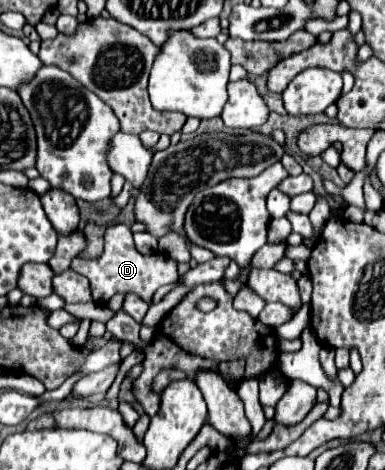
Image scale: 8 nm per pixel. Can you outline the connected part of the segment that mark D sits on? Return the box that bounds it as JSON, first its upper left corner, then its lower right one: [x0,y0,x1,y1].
[71,224,179,306]

